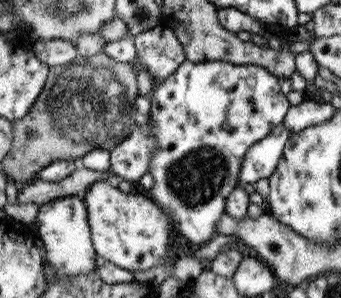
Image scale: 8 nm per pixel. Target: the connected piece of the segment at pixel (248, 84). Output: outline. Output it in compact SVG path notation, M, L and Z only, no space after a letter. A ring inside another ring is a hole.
M129 33L118 41L107 41L102 52L112 61L136 64L137 96L148 96L149 99L150 111L145 118L150 120L151 133L155 140L148 160L147 172L154 182L146 191L148 198L166 213L168 219L178 227L178 233L188 241L208 242L216 235L215 227L224 212L226 198L238 186L239 169L245 151L272 131L286 116L290 105L286 97L280 94L278 79L264 67L232 65L220 61L194 64L185 60L172 75L168 75L168 79L164 79L152 91L152 77L136 61L136 52Z

